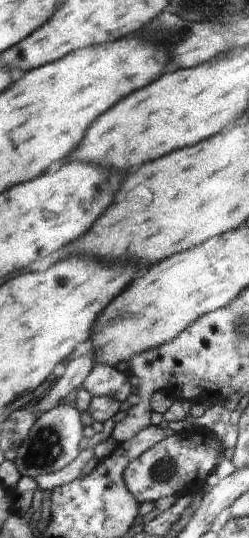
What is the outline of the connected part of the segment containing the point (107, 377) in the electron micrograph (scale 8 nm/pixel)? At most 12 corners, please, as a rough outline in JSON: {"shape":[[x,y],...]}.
{"shape":[[95,364],[82,380],[91,397],[118,402],[131,396],[126,377],[108,364]]}

